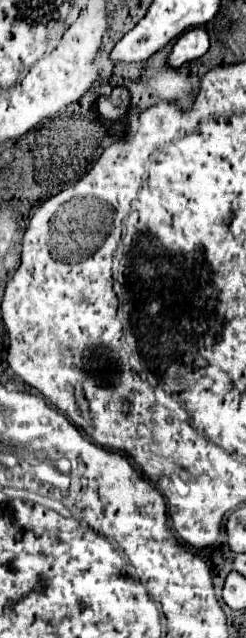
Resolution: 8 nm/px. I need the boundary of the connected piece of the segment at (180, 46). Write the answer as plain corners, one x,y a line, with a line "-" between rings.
202,28
186,30
186,32
176,40
176,44
172,46
166,62
168,62
170,68
180,68
180,66
184,66
186,62
192,62
192,60
200,58
202,54
206,54
208,46
210,46
210,40
208,40
206,30
202,30

